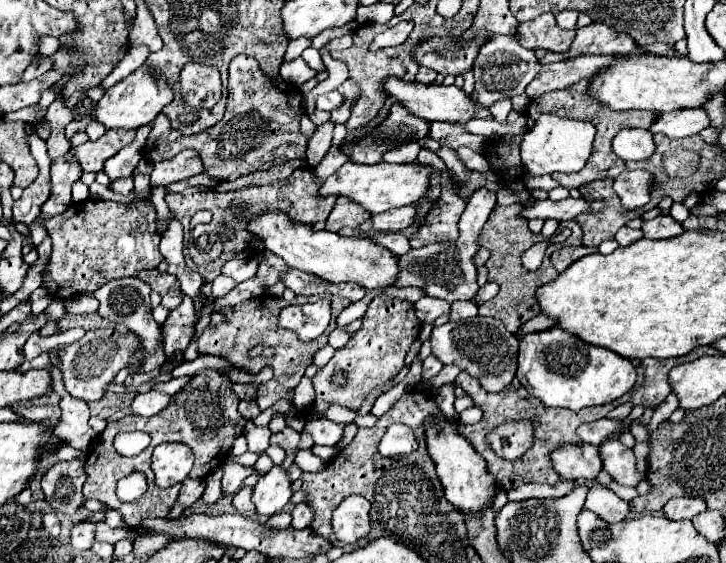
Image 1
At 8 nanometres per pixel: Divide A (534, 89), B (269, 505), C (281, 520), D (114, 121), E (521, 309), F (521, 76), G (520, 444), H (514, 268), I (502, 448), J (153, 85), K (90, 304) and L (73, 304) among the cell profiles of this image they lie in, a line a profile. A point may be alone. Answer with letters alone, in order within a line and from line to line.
A
B
C
D J
E H
F
G I
K L

